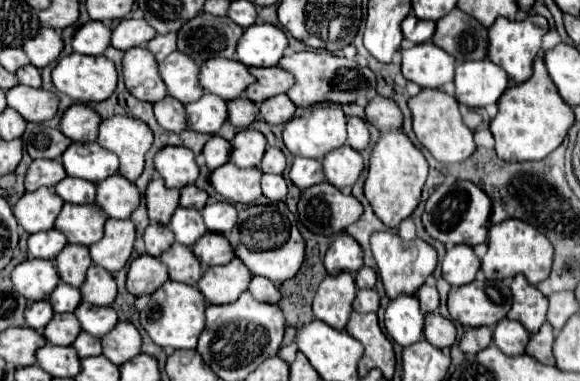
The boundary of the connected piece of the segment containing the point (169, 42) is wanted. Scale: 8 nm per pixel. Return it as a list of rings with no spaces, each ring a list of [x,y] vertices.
[[[157,34],[153,40],[147,42],[147,48],[155,56],[155,60],[161,62],[161,60],[165,60],[167,54],[171,54],[171,52],[177,50],[175,42],[177,42],[177,36],[175,34],[163,34],[163,36]]]

